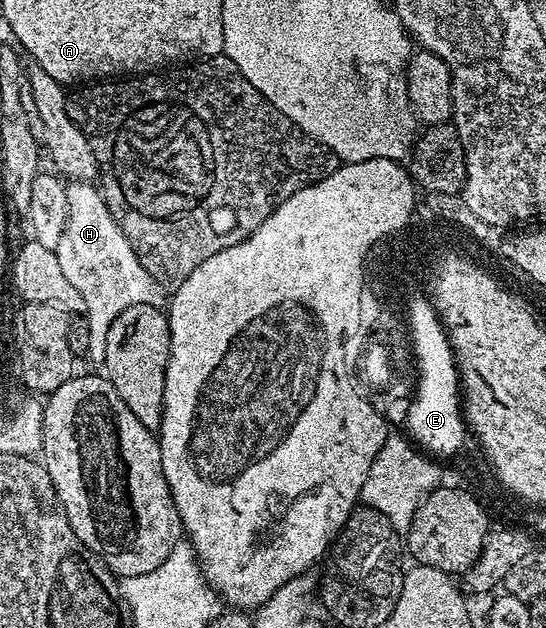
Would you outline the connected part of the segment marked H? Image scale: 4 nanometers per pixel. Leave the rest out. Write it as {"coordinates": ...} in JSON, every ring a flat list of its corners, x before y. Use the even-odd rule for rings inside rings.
{"coordinates":[[73,181,66,186,67,225,61,234,56,253,67,281,79,289,85,302,83,318,89,322,89,359,104,364,107,349,107,329,111,321,131,305,151,305,164,308,167,291,143,269,135,249,123,237,123,229,107,209,105,196,96,186,85,181]]}

